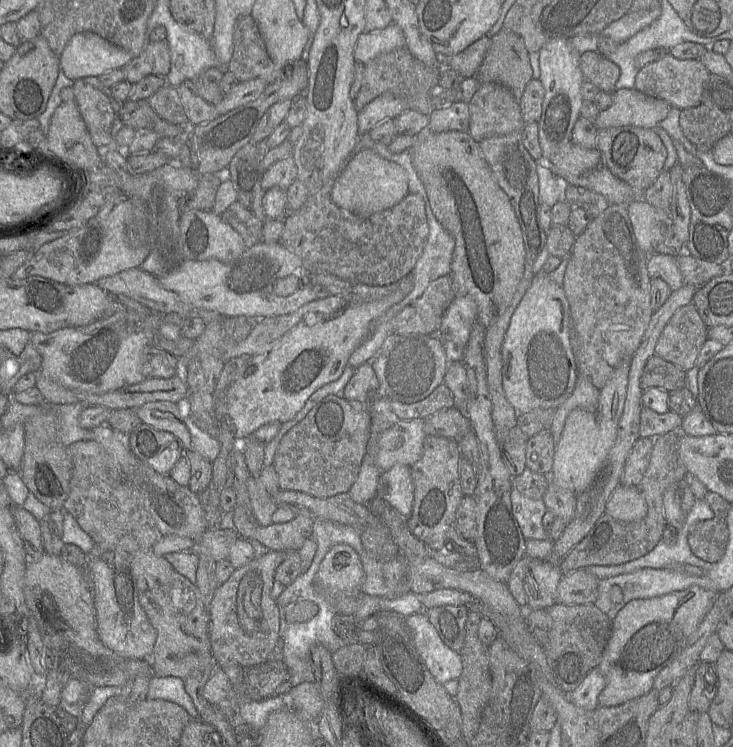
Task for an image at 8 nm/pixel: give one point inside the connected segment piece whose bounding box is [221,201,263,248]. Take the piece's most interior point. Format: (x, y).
(249, 227)

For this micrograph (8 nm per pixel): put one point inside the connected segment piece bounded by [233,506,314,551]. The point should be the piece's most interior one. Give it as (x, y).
(290, 536)

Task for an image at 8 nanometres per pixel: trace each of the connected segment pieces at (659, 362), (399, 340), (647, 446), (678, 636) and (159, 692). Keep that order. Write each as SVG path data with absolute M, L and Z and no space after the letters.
M656 354L647 360L640 378L642 391L662 388L671 393L685 386L686 374L679 367Z
M392 334L392 338L371 361L371 366L379 381L382 397L412 404L425 399L440 384L444 384L448 359L444 344L437 336Z
M639 437L636 440L625 462L621 485L639 485L648 467L653 446L654 438Z
M691 586L626 604L611 622L611 633L597 666L606 680L606 686L598 696L599 706L617 706L647 694L655 676L687 646L716 596L717 592Z
M153 676L148 684L147 699L170 701L183 707L191 719L200 720L199 713L187 694L184 680L173 676Z

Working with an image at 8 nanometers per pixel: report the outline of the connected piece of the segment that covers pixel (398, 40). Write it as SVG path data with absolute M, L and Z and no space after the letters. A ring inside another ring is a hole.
M391 23L384 29L361 33L354 49L354 58L356 62L366 65L381 54L401 48L405 48L404 34L398 25Z

